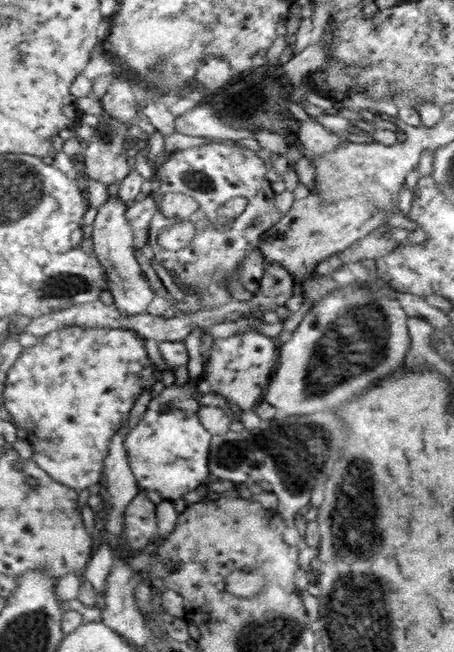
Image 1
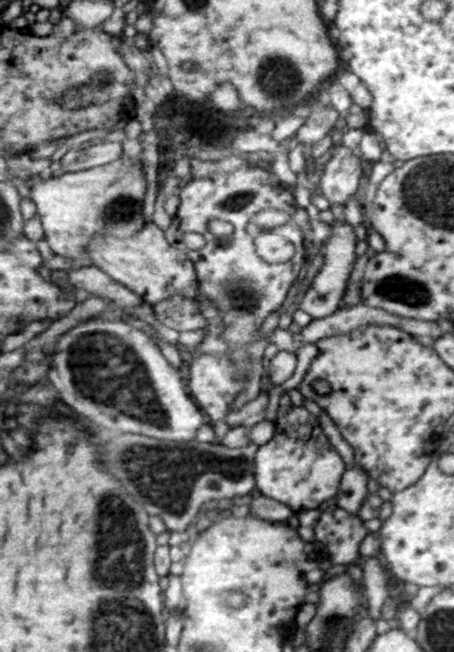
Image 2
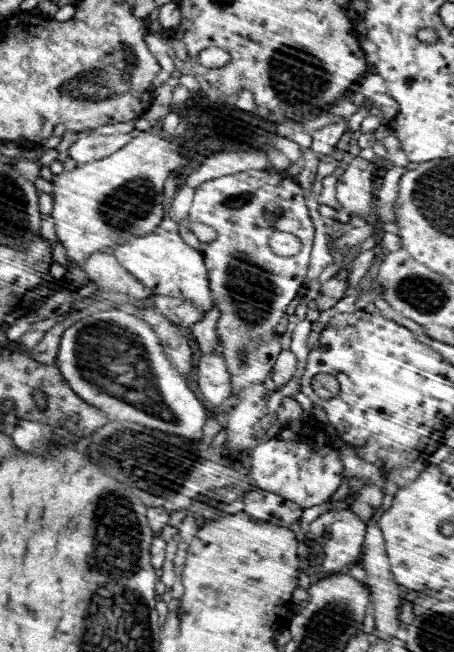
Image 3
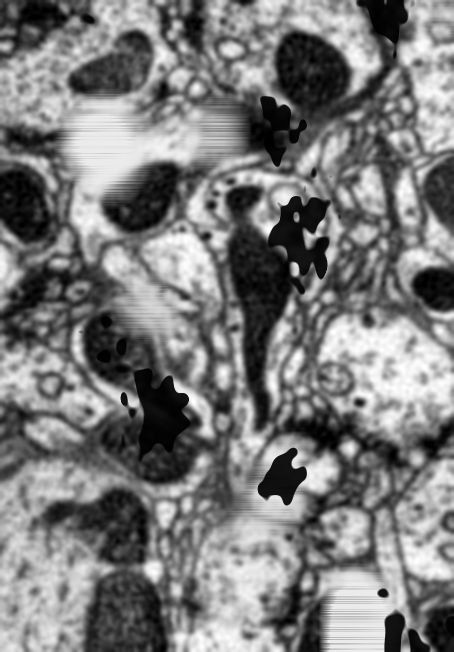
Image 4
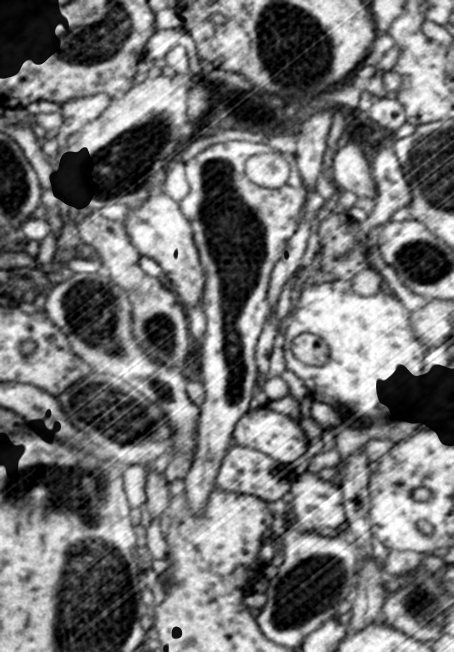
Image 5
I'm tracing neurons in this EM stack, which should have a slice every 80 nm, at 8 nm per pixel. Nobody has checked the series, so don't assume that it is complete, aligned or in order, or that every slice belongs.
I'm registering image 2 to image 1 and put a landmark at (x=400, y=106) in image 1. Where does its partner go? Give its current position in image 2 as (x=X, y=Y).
(x=41, y=136)

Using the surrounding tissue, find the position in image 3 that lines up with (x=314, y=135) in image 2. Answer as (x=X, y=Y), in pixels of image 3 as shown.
(x=330, y=132)

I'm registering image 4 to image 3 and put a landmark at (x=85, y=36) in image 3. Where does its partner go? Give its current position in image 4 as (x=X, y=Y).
(x=98, y=26)

